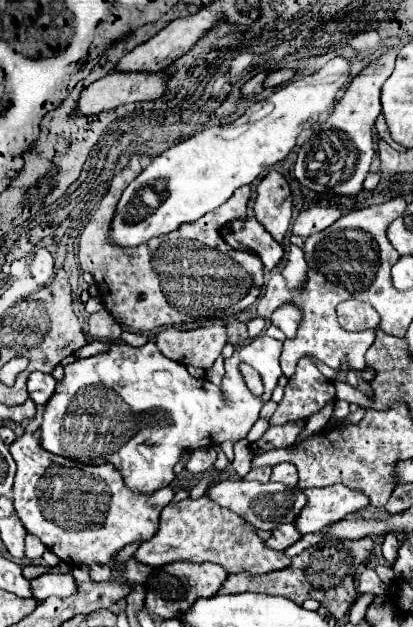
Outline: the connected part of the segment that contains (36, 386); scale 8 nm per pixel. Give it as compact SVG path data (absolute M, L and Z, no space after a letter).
M32 373L28 379L28 395L34 403L44 405L56 389L56 379L48 373Z

